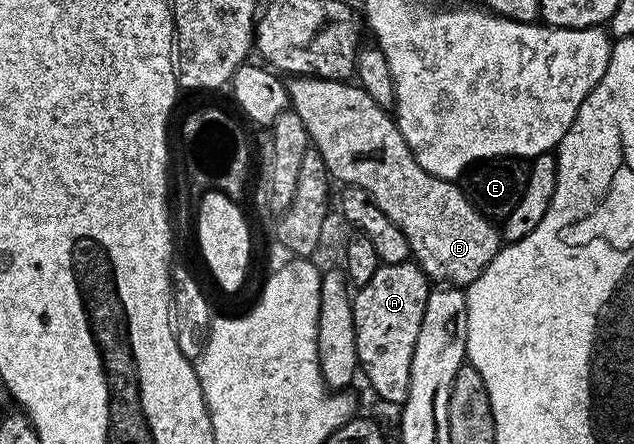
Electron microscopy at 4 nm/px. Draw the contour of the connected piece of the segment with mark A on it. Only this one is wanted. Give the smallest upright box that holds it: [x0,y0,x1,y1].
[353,260,432,402]

